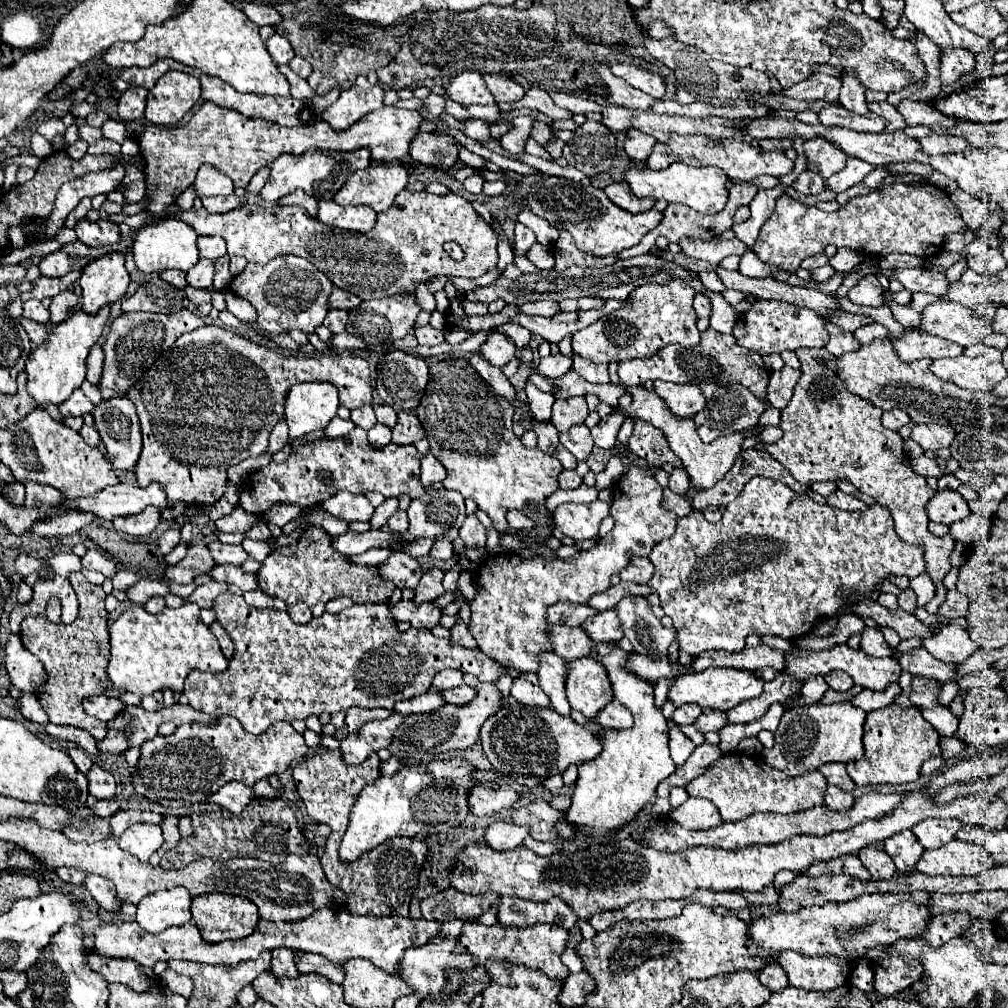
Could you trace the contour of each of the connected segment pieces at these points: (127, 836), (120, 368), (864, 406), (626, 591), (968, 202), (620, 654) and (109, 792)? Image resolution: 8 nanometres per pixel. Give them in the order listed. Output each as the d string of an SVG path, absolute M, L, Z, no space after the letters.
M135 823L119 837L119 847L141 861L147 861L163 845L163 833L159 825Z
M187 309L169 313L169 315L163 315L163 313L121 313L111 323L111 331L103 343L105 367L103 367L103 377L99 383L103 399L125 395L131 389L133 381L137 381L145 373L145 369L153 361L157 361L157 357L161 357L161 353L165 349L169 349L183 333L193 331L203 325L205 325L205 321Z
M797 349L801 361L801 379L795 385L795 395L789 405L781 411L781 429L783 437L773 445L763 445L771 457L781 461L785 469L803 485L815 481L849 481L865 495L871 495L877 503L887 507L895 519L897 535L907 543L921 543L925 547L925 567L927 575L935 585L943 585L943 577L951 569L951 553L955 541L945 537L935 537L927 531L927 513L925 505L935 495L927 485L925 477L917 475L911 469L901 447L901 435L883 427L881 409L871 401L857 397L845 389L843 379L833 371L821 365L819 359L829 361L831 353L825 349Z
M621 581L619 585L611 585L609 589L605 589L603 593L597 593L589 599L589 607L593 607L595 611L605 611L605 609L615 609L617 603L629 595L649 595L651 591L645 589L645 585L633 585L633 583L625 583Z
M961 189L953 191L951 199L955 201L957 209L961 211L961 217L967 223L967 227L971 227L973 231L979 231L979 227L983 225L985 215L987 215L987 205L981 199L965 195Z
M593 641L593 653L599 655L599 663L607 671L615 699L633 713L635 723L631 729L601 729L597 737L603 751L595 759L579 765L573 803L565 817L581 829L577 831L575 841L561 845L561 851L565 853L609 839L617 827L629 823L643 805L651 801L657 785L675 771L675 763L671 761L667 747L669 727L661 709L655 705L655 683L645 681L627 669L627 651L623 651L617 643Z
M97 763L87 771L89 781L89 793L97 799L111 799L115 795L115 779L109 771L101 769Z

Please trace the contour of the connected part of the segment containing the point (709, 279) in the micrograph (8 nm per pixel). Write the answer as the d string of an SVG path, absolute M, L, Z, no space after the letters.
M706 270L702 271L699 273L699 278L701 279L701 282L705 285L705 287L714 292L721 293L726 289L715 272L709 272Z

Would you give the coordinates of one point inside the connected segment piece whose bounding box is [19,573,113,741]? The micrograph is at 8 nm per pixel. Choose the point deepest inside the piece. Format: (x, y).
(74, 656)

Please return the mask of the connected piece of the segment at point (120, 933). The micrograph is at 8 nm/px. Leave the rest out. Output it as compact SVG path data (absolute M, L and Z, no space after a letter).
M327 907L321 909L307 919L301 921L267 921L259 919L257 929L237 941L221 941L207 943L193 923L185 923L179 927L169 927L163 933L151 935L143 933L137 921L121 921L115 925L101 925L95 929L95 951L105 957L127 957L135 959L145 967L153 967L157 961L169 959L187 959L197 963L221 963L221 965L237 965L241 961L249 961L259 957L263 951L271 951L275 947L289 947L293 951L309 951L327 957L333 963L343 963L347 959L369 959L379 969L397 975L397 965L409 947L425 945L439 933L441 925L437 921L389 915L389 917L359 917L343 907Z

